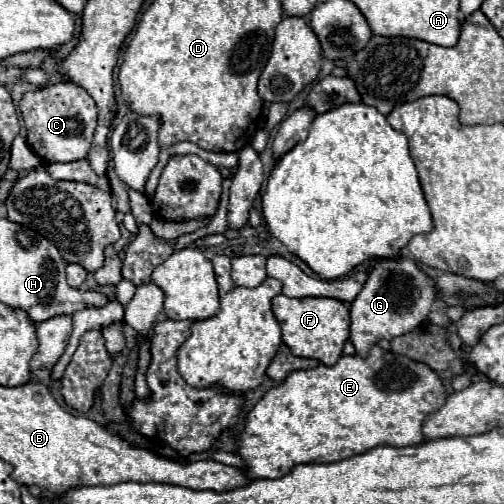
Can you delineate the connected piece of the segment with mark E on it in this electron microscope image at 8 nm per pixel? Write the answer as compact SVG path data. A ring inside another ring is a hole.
M375 344L371 350L369 350L369 356L367 358L361 358L361 356L341 356L339 362L335 366L317 366L317 368L311 368L311 370L297 370L297 372L291 372L291 376L287 376L287 380L283 380L277 388L271 388L259 402L257 406L249 412L247 416L247 424L245 424L245 432L241 434L239 438L239 456L245 460L247 464L247 470L245 474L251 476L251 478L283 478L287 476L295 466L299 464L323 464L323 462L339 462L339 460L345 460L345 458L351 458L351 456L357 456L357 454L365 454L369 450L373 450L375 446L381 446L381 444L389 444L389 442L395 442L395 446L411 446L411 444L421 444L425 442L425 436L423 436L423 420L433 414L435 410L439 410L447 400L447 392L445 392L445 386L441 382L441 378L437 376L435 370L431 370L427 364L423 362L415 362L407 356L401 356L401 354L393 354L393 352L385 352L379 344Z

